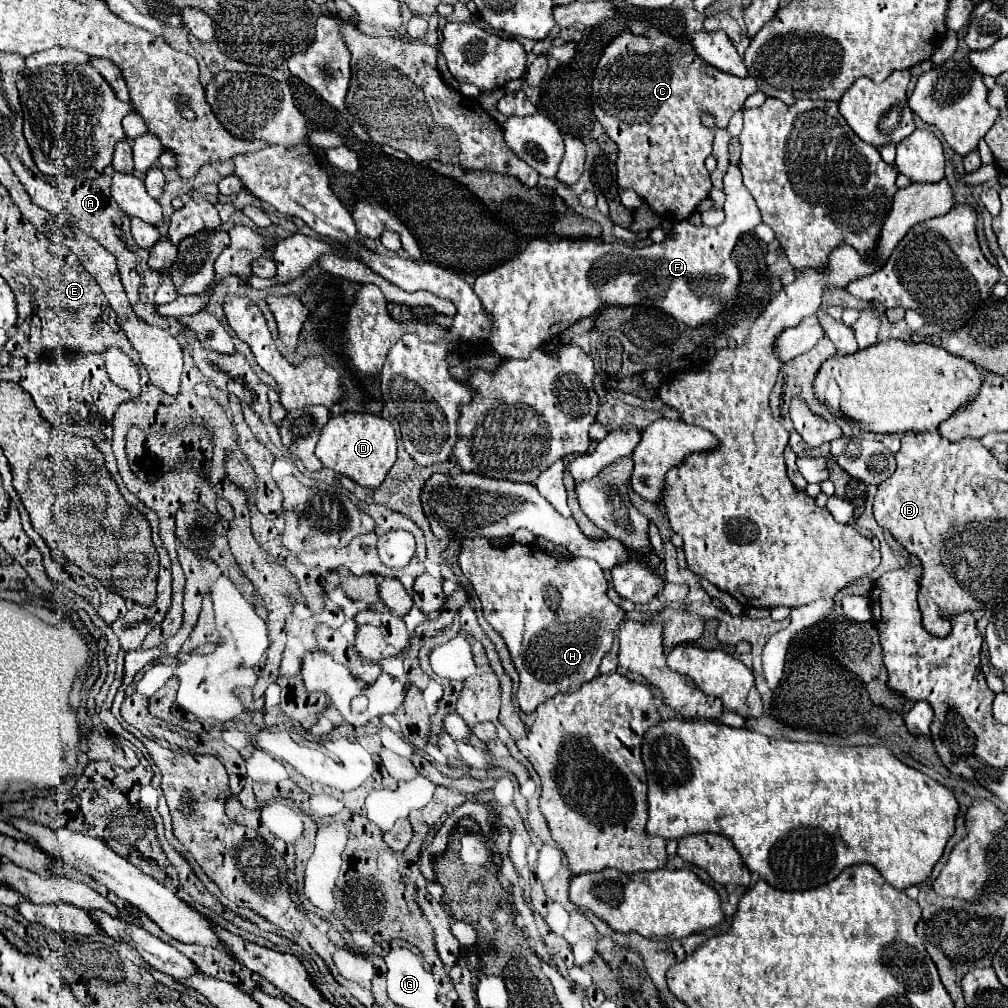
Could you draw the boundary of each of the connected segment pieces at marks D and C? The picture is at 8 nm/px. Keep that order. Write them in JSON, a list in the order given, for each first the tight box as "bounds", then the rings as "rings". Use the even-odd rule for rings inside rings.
[{"bounds":[315,412,397,488],"rings":[[[353,412],[337,414],[331,416],[325,428],[321,430],[315,454],[323,462],[323,466],[349,476],[361,486],[373,488],[385,480],[389,468],[395,464],[397,458],[395,430],[381,416],[353,414]]]},{"bounds":[591,24,757,224],"rings":[[[647,24],[643,36],[621,32],[605,46],[591,82],[593,112],[605,128],[605,134],[619,148],[615,162],[617,184],[621,188],[633,188],[639,198],[667,222],[675,224],[685,220],[711,192],[711,178],[705,170],[705,160],[711,156],[715,130],[727,128],[733,112],[737,112],[747,96],[755,92],[757,84],[751,78],[737,78],[705,64],[687,38],[675,38],[655,24]],[[701,112],[713,114],[715,128],[707,128],[701,122]]]}]

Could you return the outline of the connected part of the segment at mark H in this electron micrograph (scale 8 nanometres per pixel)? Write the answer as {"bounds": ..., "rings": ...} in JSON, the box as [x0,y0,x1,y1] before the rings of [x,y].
{"bounds":[459,538,627,712],"rings":[[[473,538],[463,540],[459,568],[471,580],[477,598],[481,600],[485,620],[501,634],[511,652],[513,664],[521,676],[517,702],[523,712],[533,712],[541,702],[559,692],[575,692],[583,682],[589,682],[599,674],[599,664],[611,650],[615,632],[627,616],[623,608],[609,600],[607,580],[599,564],[579,556],[553,558],[535,546],[517,542],[495,548],[485,538]]]}

